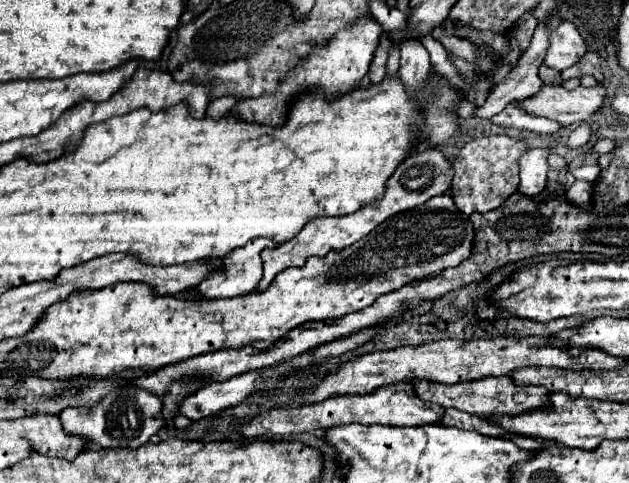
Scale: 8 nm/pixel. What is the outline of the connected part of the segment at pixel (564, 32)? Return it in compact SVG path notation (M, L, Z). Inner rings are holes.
M562 21L550 35L550 47L544 57L544 65L554 71L564 71L578 63L588 51L584 38L570 21Z

